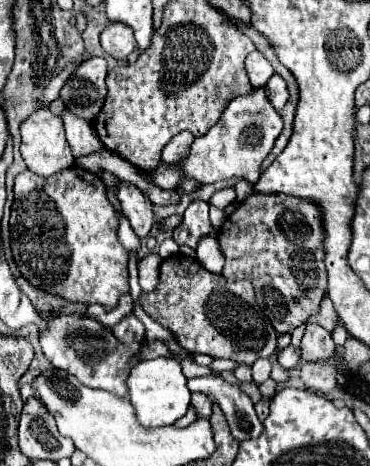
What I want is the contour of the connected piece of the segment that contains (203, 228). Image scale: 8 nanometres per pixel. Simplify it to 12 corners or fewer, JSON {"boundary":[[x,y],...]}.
{"boundary":[[192,202],[174,230],[180,246],[196,250],[202,236],[216,236],[208,204]]}

